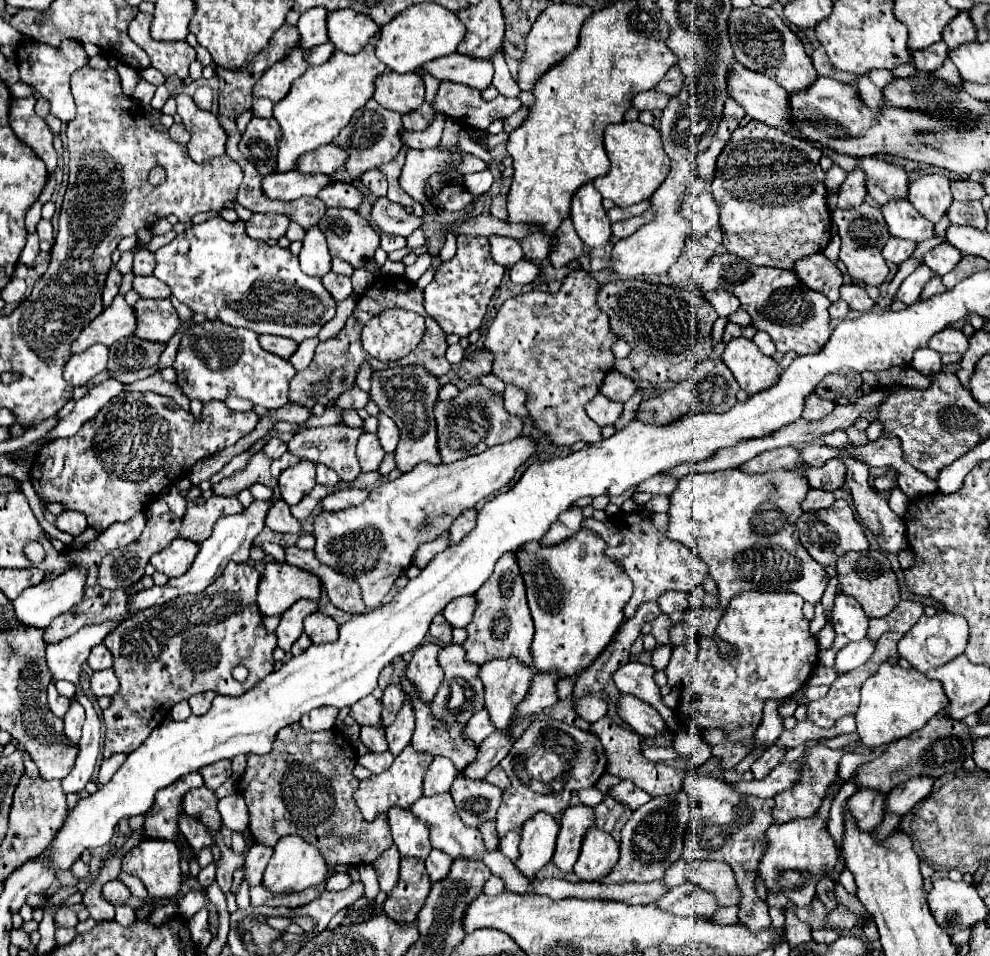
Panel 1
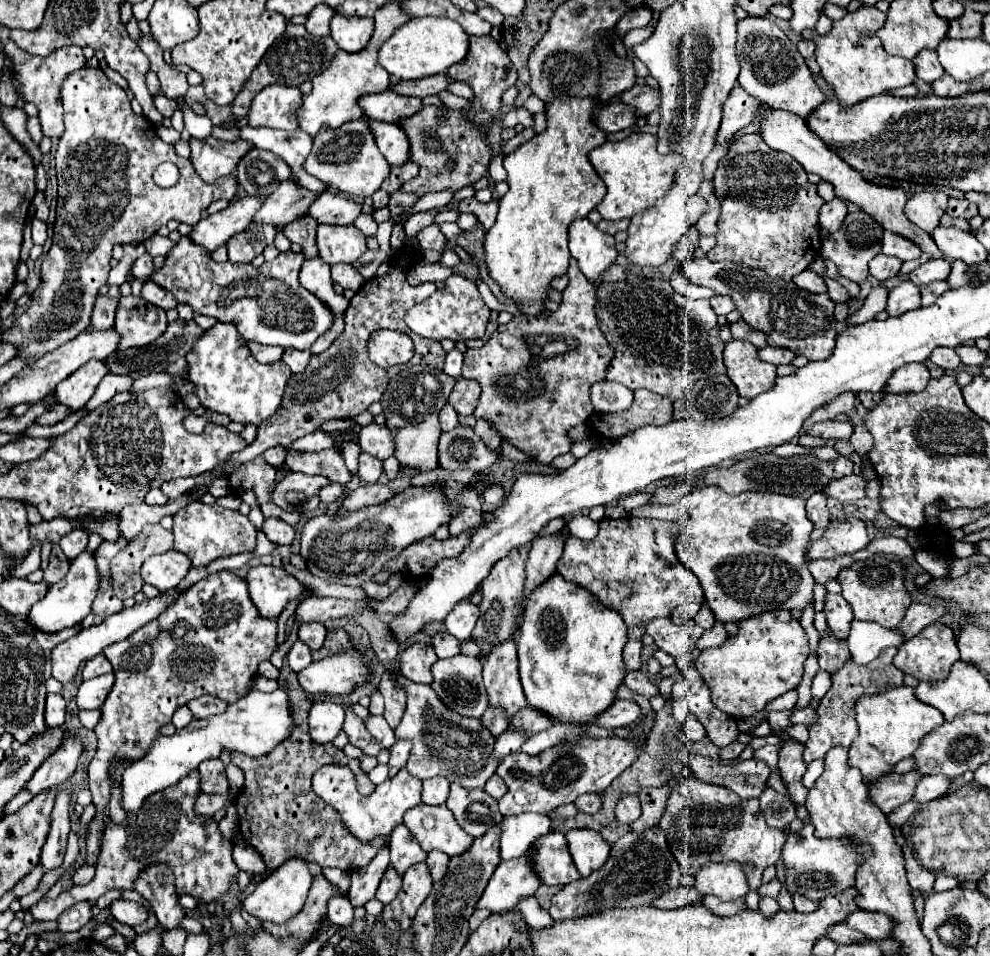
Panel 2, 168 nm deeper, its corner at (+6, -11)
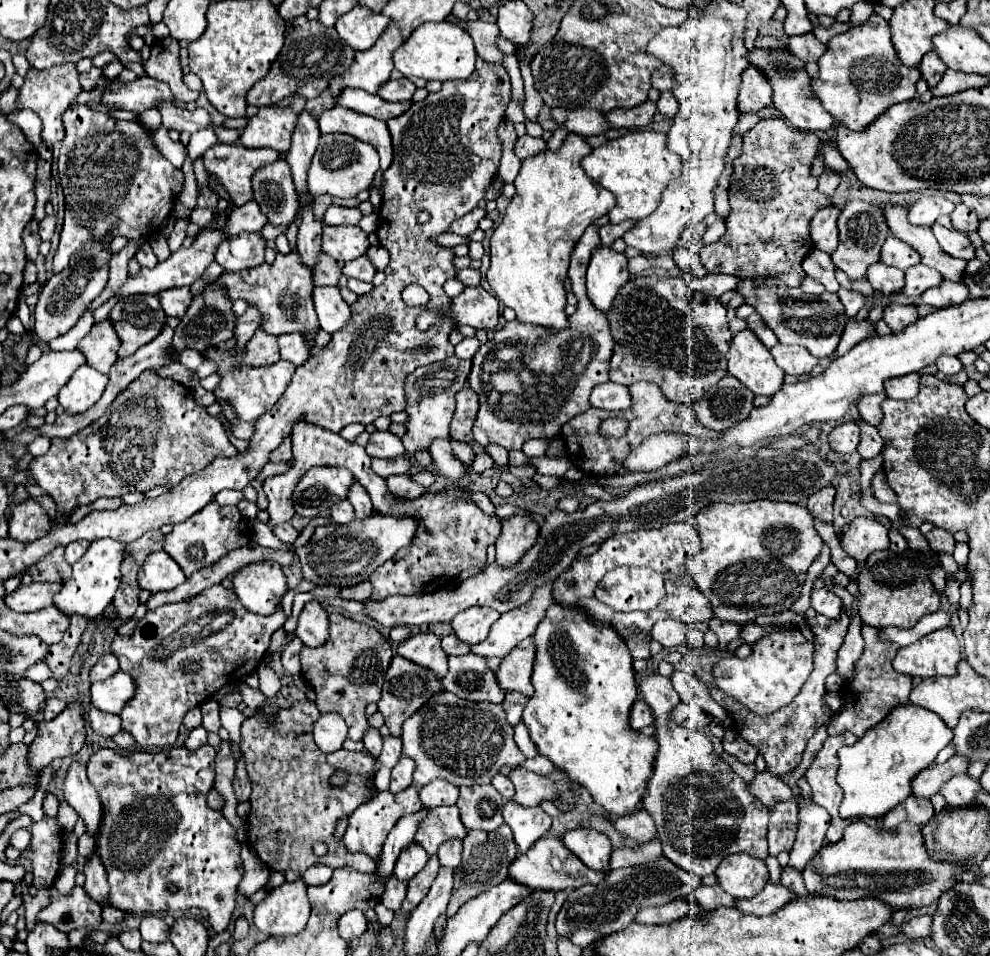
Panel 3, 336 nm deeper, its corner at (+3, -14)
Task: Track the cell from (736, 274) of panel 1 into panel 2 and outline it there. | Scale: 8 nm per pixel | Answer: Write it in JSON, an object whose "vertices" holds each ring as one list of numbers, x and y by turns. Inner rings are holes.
{"vertices":[[706,257,686,259,682,263,682,271,692,283,710,287,718,295,730,295,736,303,736,309,742,313,742,319,750,323,752,329,768,335,768,345,790,349,796,355,804,355,808,361,828,359,828,355,832,355,838,331,834,319,834,301,830,301,826,293,814,295,802,291,792,281,786,283,782,279,770,279,764,271,730,261,712,263]]}

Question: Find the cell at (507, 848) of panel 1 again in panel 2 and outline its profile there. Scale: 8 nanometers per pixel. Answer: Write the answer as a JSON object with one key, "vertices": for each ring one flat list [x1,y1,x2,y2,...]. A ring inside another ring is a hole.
{"vertices":[[526,813,526,815,510,815,502,821,502,835,500,835,500,857,502,859,516,859,522,857,528,847,542,835,550,831,552,821,546,815]]}

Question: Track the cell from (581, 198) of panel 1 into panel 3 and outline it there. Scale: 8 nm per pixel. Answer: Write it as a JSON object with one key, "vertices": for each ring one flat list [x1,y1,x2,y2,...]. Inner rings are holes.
{"vertices":[[609,246,595,248,587,268,587,296,599,310,609,310,617,290,627,280,627,256]]}

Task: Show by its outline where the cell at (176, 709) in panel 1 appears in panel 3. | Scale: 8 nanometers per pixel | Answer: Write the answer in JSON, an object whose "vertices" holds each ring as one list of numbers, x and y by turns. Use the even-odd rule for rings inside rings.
{"vertices":[[199,708,189,710,189,712,185,714,185,718,183,718,183,726,185,726,187,730,193,730,193,728,201,726,201,710,199,710]]}

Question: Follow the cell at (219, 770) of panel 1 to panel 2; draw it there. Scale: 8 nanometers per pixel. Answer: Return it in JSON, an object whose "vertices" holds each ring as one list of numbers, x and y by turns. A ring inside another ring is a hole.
{"vertices":[[208,759,200,763,200,789,204,793,228,793,230,783,224,773,224,763,220,759]]}

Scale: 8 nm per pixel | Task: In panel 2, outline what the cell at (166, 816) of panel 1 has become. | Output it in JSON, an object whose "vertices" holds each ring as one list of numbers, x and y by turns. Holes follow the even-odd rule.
{"vertices":[[192,771,192,775,186,775,186,779,178,783,178,787,168,787,166,791,158,791,158,795,150,795,150,799,146,799,146,807,142,807,138,815,128,813,124,827,126,833,118,835,118,825,110,821,104,829,104,841,102,851,98,855,94,879,84,887,74,885,70,891,62,893,54,901,38,901,30,909,32,919,56,921,68,907,80,903,82,899,94,903,100,895,104,895,110,889,132,891,138,875,154,863,166,863,172,869,176,877,176,895,192,895,202,903,218,901,230,889,230,885,236,883,240,869,232,859,232,839,222,837,218,823,213,817,194,813,194,797,198,793,198,771]]}

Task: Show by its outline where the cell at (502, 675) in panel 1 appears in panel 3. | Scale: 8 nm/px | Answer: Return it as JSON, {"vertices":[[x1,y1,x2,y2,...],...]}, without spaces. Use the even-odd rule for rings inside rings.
{"vertices":[[517,644,495,670,497,684,503,692,521,692,525,696,533,694,531,686,533,670,533,644]]}

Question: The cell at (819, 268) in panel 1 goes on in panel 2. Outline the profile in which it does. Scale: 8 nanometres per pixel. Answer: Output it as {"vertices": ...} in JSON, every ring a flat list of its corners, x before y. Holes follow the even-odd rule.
{"vertices":[[810,269,802,271,802,273,796,275,792,281,794,281,800,289,804,289,804,291,810,291,810,293,826,293,826,283,824,283,824,279,818,277,816,273,812,273]]}

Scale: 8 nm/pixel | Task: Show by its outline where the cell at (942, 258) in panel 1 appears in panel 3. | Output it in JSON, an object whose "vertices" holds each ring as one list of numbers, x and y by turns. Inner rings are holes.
{"vertices":[[917,264,913,268,909,268,905,272,905,286,903,286,903,294,909,298,919,298,925,290,935,288,943,282,943,276,931,268,927,268,925,264]]}

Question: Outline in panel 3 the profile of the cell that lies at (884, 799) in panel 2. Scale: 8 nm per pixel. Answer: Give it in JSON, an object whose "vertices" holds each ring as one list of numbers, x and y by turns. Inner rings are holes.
{"vertices":[[953,756,939,766,929,766,911,780,911,794,915,798,931,798,943,782,947,782,953,774,961,772,967,772,967,762,961,756]]}

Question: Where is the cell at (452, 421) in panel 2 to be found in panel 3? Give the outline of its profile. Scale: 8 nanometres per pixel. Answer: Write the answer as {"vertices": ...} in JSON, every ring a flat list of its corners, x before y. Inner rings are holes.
{"vertices":[[449,438,449,442,451,442,451,448,453,448,453,452,457,452,457,458,459,458,463,464,469,464,469,462,473,460,475,452,473,452,473,448,471,448,469,444,465,444,465,442,459,442,459,440,455,440,455,438]]}

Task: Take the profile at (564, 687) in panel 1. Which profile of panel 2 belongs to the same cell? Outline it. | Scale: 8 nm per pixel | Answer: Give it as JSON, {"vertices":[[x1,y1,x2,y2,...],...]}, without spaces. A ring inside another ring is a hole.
{"vertices":[[524,707,522,711,518,711,518,715,514,715,510,725,516,729,526,729,526,735,532,737,544,729,550,729,554,725,554,721,536,709]]}

